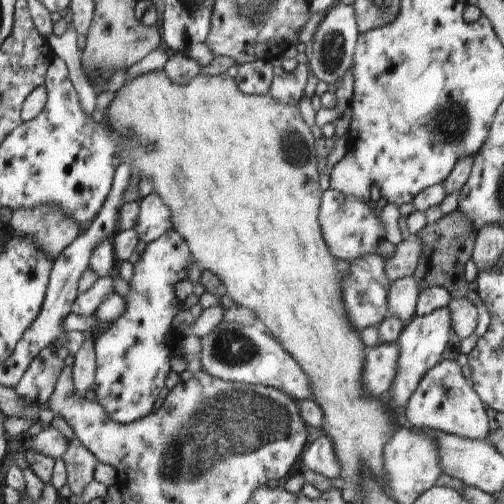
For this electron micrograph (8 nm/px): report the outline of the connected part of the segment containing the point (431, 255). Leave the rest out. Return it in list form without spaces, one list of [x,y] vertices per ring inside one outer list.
[[[456,210],[440,217],[436,222],[428,223],[415,234],[423,245],[413,274],[420,290],[436,285],[445,288],[452,297],[466,296],[468,282],[465,277],[465,264],[471,259],[477,232],[478,229],[471,220]]]

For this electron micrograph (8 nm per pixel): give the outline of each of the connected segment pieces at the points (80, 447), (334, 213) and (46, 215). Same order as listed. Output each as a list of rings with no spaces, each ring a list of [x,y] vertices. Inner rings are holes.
[[[77,439],[72,440],[61,456],[67,474],[67,483],[72,494],[81,503],[81,494],[93,480],[96,457]]]
[[[332,188],[325,190],[321,196],[318,220],[326,246],[330,254],[338,260],[347,260],[350,263],[354,259],[376,253],[378,243],[385,240],[379,218],[368,204],[357,201],[355,197],[347,197]]]
[[[54,205],[13,210],[8,229],[33,238],[34,244],[52,260],[77,238],[78,222]]]

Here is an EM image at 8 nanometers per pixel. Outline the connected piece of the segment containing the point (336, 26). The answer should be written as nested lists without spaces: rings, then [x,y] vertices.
[[[337,1],[324,20],[319,23],[313,35],[313,50],[307,64],[314,72],[314,76],[326,84],[340,80],[353,65],[355,44],[359,36],[353,5],[345,5]]]

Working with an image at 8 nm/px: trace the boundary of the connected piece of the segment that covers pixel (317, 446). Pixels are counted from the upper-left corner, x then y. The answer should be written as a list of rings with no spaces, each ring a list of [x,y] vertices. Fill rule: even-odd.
[[[314,434],[308,447],[303,450],[302,460],[304,469],[310,469],[328,478],[341,476],[341,466],[334,452],[333,442],[326,434]]]

